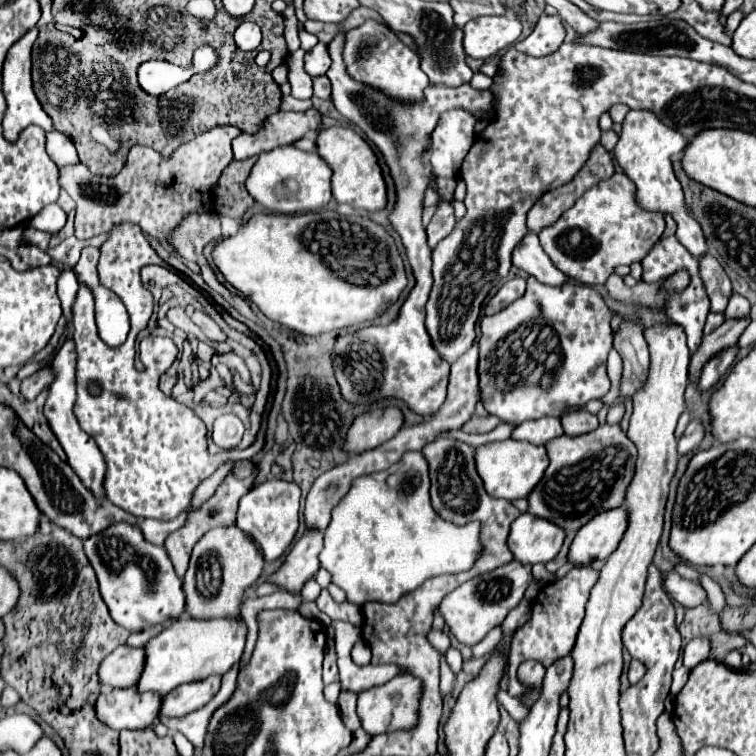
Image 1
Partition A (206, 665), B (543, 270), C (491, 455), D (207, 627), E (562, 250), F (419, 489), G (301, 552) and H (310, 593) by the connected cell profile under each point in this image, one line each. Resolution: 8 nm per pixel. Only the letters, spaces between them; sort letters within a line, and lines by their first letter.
A D
B
C
E
F
G
H

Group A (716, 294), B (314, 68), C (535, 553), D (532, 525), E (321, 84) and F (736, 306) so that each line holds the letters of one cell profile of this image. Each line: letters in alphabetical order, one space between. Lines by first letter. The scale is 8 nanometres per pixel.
A
B
C D
E
F

